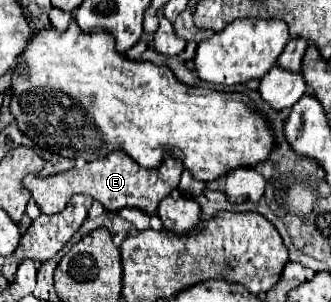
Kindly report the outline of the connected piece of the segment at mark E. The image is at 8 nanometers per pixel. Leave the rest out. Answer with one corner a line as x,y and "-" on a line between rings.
115,150
107,158
89,162
83,168
73,168
73,170
67,170
67,172
49,176
49,178
31,176
31,178
23,178
22,183
31,192
39,210
49,216
61,212
73,194
87,194
93,200
97,200
99,204
103,204
105,210
113,210
113,212
133,206
147,214
155,214
159,202
163,198
167,198
171,194
171,190
175,190
179,186
181,172
183,172
183,162
173,156
167,156
163,160
161,168
147,170
147,168
141,168
137,162
133,162
125,152

